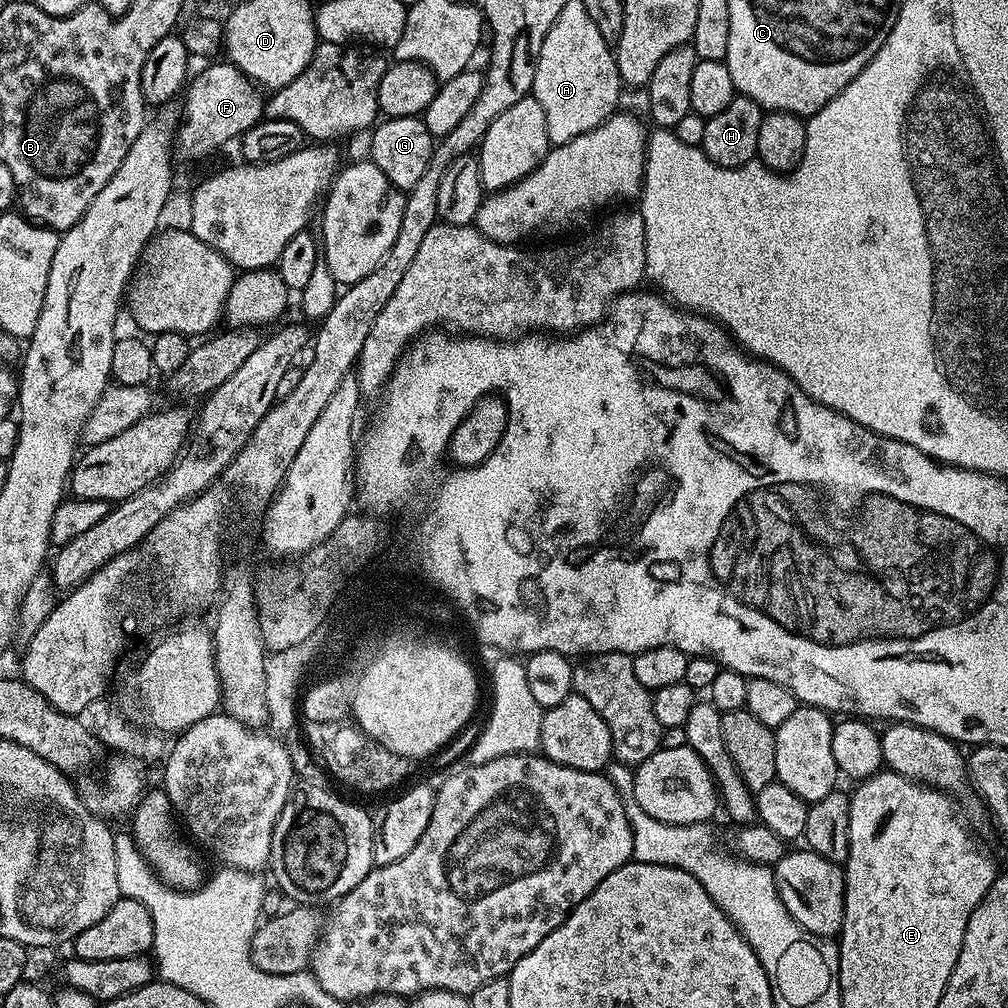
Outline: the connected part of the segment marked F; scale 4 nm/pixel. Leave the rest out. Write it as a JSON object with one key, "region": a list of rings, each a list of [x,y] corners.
{"region":[[[212,62],[209,68],[204,68],[200,73],[193,75],[191,77],[190,83],[187,85],[186,91],[183,93],[182,101],[184,100],[184,104],[182,103],[182,119],[174,133],[174,148],[177,153],[181,152],[182,155],[185,156],[188,160],[200,160],[203,156],[208,156],[211,152],[216,152],[220,147],[223,146],[227,140],[235,141],[237,138],[244,135],[246,130],[250,130],[252,127],[259,122],[259,120],[265,119],[265,103],[266,96],[263,91],[253,82],[253,80],[247,76],[246,74],[242,74],[242,70],[238,70],[232,64],[227,62],[221,62],[221,64],[216,64],[220,62]]]}

